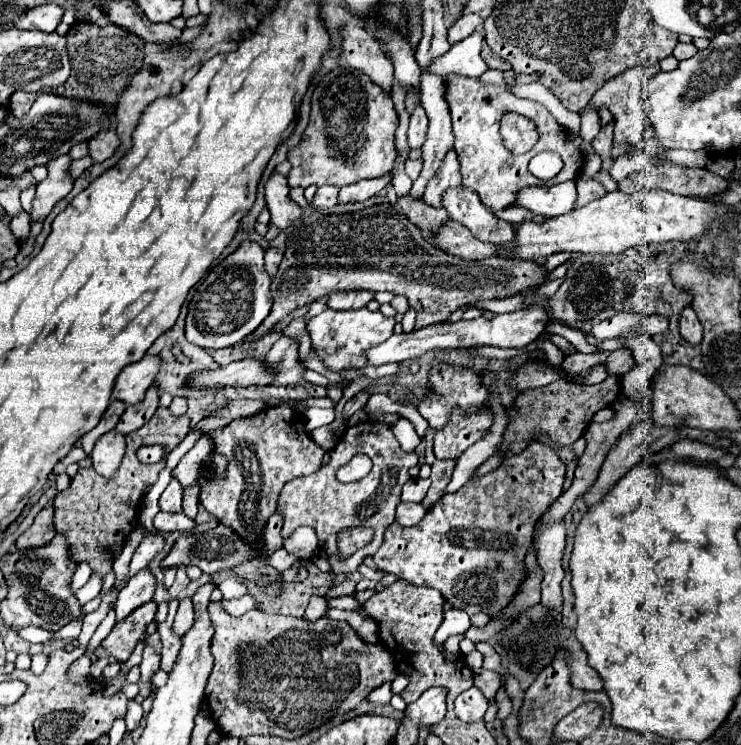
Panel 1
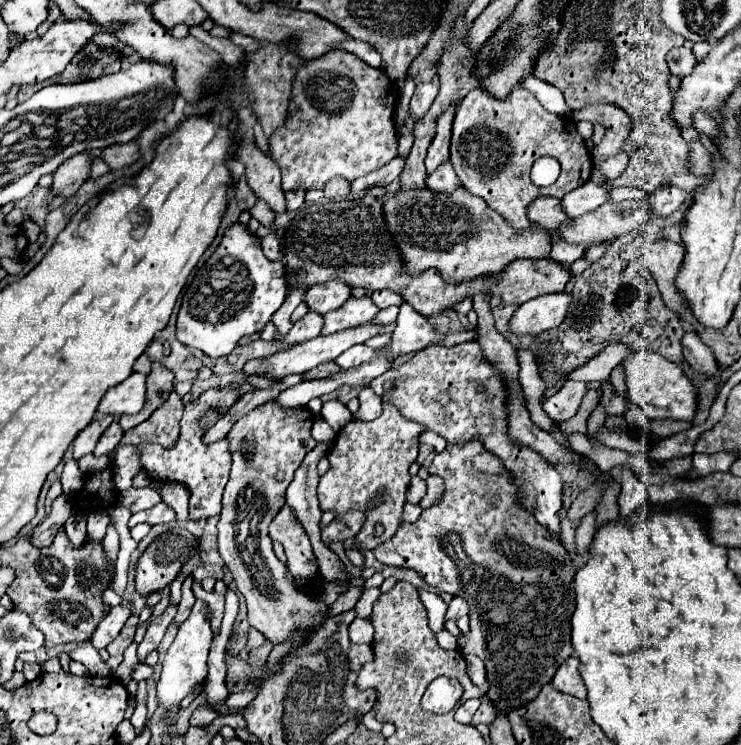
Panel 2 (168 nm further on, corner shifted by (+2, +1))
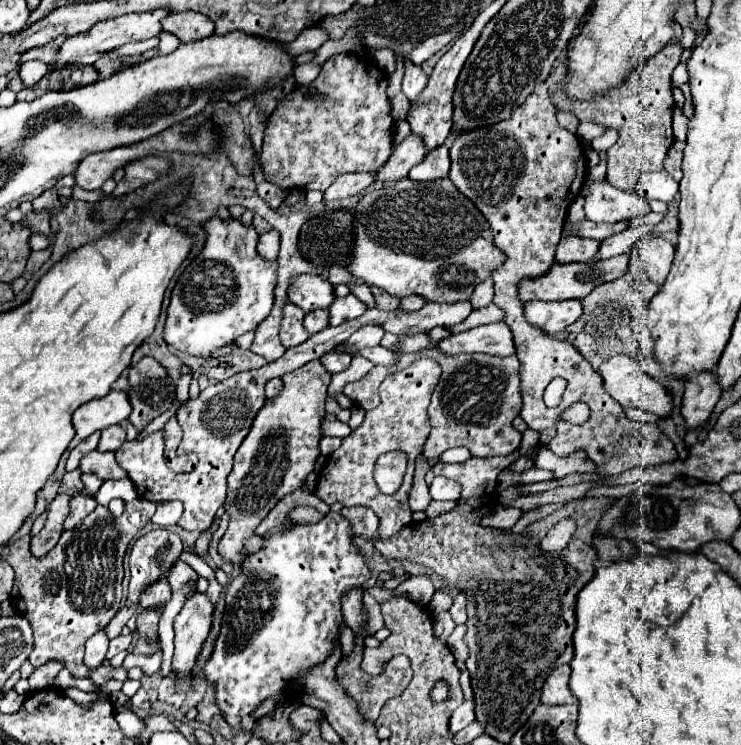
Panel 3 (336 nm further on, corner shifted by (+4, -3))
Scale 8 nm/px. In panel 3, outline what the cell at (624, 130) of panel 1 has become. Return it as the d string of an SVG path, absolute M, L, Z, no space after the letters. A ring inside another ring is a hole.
M609 128L603 136L599 136L599 138L595 138L593 142L591 142L591 146L593 146L593 150L597 150L597 152L607 152L615 142L617 142L617 138L619 138L619 134L617 134L617 130L613 130L613 128Z

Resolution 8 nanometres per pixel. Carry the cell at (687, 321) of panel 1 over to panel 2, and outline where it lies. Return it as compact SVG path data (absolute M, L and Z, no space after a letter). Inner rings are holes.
M685 332L681 338L681 346L683 346L683 356L685 360L695 368L705 372L707 376L711 376L717 368L715 358L711 356L711 350L701 342L701 338L695 332Z

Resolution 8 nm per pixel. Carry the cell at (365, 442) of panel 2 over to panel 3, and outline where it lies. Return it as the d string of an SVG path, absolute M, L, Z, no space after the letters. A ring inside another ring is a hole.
M419 358L413 364L409 364L405 370L399 370L391 376L387 376L379 388L381 404L365 414L363 424L347 438L343 438L343 444L339 450L335 450L331 456L327 456L327 464L319 474L317 484L317 496L327 502L343 502L345 506L367 506L373 508L381 526L381 538L389 538L405 524L411 522L411 510L407 506L409 490L413 484L413 472L415 472L415 458L421 454L421 448L429 434L429 418L427 418L427 406L429 398L433 394L433 388L437 386L441 374L441 366L433 358ZM389 450L401 450L407 454L407 472L401 488L385 496L379 492L375 480L373 480L373 466L375 460L389 452Z

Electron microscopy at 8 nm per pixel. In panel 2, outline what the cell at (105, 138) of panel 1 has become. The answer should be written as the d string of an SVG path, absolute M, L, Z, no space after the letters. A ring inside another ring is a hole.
M131 140L127 144L111 144L107 148L103 148L103 156L105 164L109 168L123 168L127 164L133 164L137 158L139 158L139 148L137 144Z

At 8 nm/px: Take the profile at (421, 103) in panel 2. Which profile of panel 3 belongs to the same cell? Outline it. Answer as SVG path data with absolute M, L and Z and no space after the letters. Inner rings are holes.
M405 60L405 76L403 76L403 94L409 100L415 100L417 94L427 86L427 76L421 70L421 66L413 64L411 60Z

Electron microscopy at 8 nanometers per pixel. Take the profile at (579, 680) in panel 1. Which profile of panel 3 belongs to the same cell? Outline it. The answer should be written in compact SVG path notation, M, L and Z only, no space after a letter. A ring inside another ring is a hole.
M569 664L558 666L549 674L549 678L543 684L543 694L541 694L541 704L547 706L557 706L557 704L577 704L577 698L569 692L569 682L571 668Z

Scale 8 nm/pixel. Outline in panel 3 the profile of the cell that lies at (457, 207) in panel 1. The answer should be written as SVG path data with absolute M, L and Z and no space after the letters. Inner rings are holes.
M443 144L443 146L437 146L435 150L427 152L425 158L411 168L409 178L427 182L427 180L445 178L447 174L449 174L449 148Z

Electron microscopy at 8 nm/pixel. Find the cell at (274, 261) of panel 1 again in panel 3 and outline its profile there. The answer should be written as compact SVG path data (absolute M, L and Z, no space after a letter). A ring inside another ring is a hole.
M269 230L269 232L261 234L259 244L257 244L257 252L267 260L275 260L277 252L279 252L279 232Z

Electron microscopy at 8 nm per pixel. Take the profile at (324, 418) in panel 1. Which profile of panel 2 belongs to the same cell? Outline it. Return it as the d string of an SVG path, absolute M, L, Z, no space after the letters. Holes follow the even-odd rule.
M315 418L311 434L317 442L325 442L325 440L333 440L335 438L335 430L331 430L331 426L325 422L325 418Z

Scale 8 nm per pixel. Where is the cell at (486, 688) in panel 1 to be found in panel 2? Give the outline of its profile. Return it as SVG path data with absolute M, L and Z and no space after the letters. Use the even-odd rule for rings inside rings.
M483 694L479 700L481 700L481 706L479 706L479 710L475 712L475 716L473 716L473 722L471 722L471 724L473 724L473 726L475 726L475 724L479 724L479 722L481 722L481 724L491 724L491 722L495 720L495 716L497 716L495 704L491 702L491 698L489 698L487 694Z

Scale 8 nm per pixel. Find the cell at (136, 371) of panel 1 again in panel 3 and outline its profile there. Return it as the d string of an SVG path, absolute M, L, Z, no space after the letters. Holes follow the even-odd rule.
M109 392L103 398L79 406L73 412L73 428L77 434L71 440L69 448L89 438L97 430L103 430L113 424L121 424L123 420L129 418L129 414L131 414L131 404L125 392Z

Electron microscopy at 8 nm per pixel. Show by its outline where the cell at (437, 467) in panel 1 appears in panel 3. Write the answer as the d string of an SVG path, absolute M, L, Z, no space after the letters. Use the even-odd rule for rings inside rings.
M433 500L429 504L429 508L425 510L425 514L427 514L427 518L435 518L435 516L439 516L443 512L451 512L455 506L457 506L457 502L435 502Z

